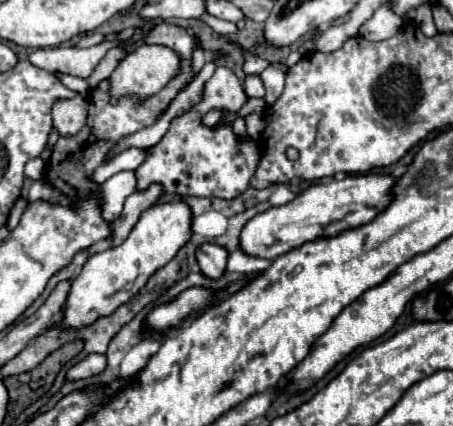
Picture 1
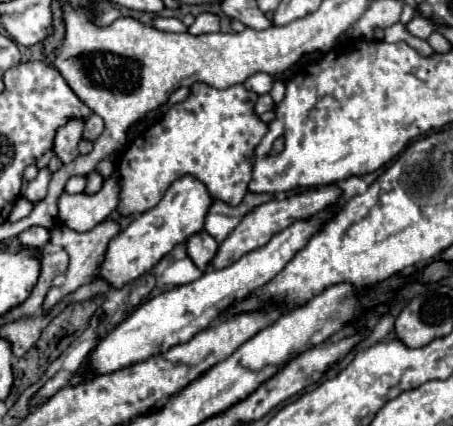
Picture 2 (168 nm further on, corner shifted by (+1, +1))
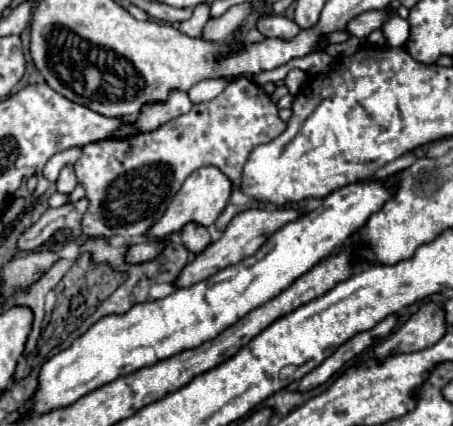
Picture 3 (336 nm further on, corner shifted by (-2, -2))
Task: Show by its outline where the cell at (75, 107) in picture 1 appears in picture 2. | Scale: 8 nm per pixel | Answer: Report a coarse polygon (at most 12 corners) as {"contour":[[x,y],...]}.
{"contour":[[84,119],[56,131],[54,151],[62,163],[76,159]]}

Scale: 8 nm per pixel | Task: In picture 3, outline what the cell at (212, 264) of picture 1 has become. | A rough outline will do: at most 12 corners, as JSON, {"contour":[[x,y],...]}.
{"contour":[[185,224],[179,236],[193,254],[211,244],[207,228]]}

